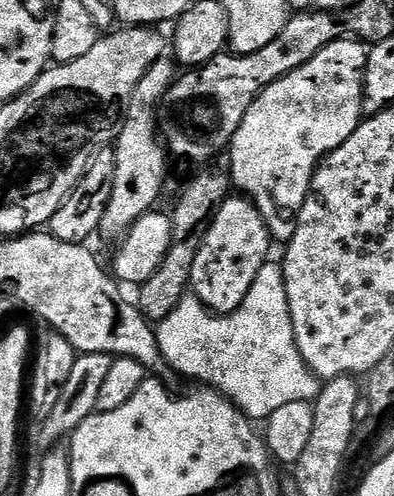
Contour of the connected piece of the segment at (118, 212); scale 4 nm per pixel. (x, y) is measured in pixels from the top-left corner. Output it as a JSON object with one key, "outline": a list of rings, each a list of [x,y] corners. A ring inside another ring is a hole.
{"outline":[[[163,56],[147,70],[143,79],[139,79],[135,95],[131,95],[131,103],[112,146],[115,155],[115,187],[111,187],[111,199],[107,203],[107,211],[103,211],[99,230],[99,237],[105,241],[120,242],[143,214],[154,212],[156,205],[153,204],[161,197],[165,172],[168,171],[171,161],[159,132],[159,106],[178,76],[179,66],[176,60]]]}

